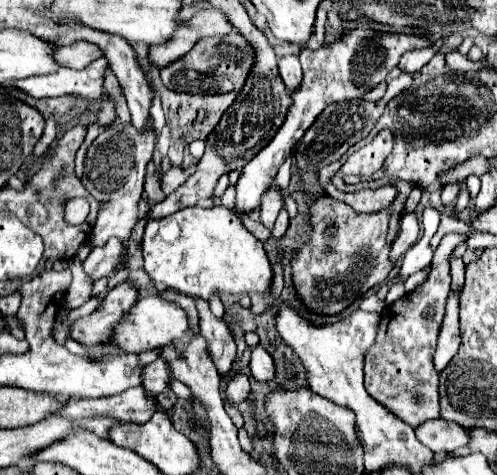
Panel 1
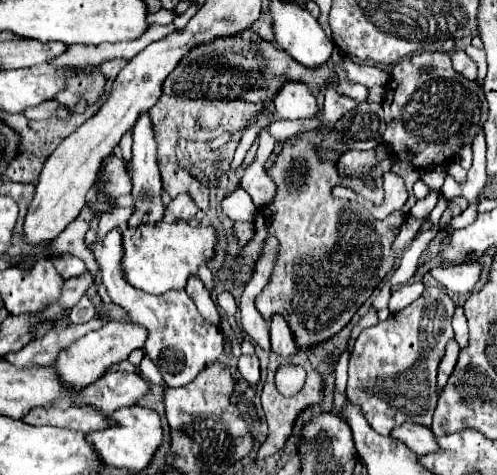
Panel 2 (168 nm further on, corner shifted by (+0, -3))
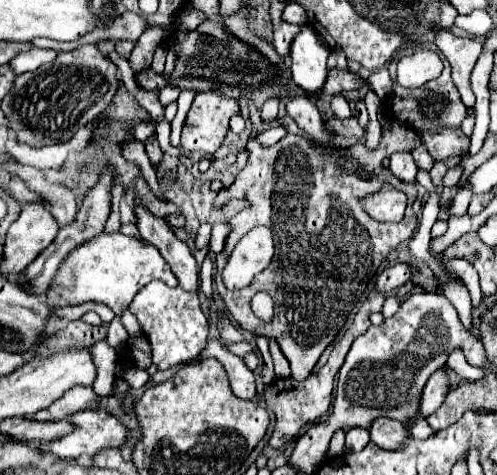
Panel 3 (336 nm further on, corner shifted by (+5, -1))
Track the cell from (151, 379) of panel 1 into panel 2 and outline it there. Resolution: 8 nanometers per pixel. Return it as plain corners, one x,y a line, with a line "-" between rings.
114,371
114,373
106,373
96,383
80,391
78,405
100,407
106,415
112,415
122,407
136,405
136,401
148,393
150,393
150,385
138,371
134,373

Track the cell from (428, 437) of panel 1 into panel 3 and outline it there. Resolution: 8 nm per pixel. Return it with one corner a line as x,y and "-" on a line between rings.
389,417
375,419
367,431
371,443
375,443
381,449
397,449
409,437
409,433
403,433
403,425

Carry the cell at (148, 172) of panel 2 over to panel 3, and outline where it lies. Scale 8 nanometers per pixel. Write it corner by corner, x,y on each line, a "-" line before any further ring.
137,207
135,215
139,219
137,227
141,235
145,237
145,241
149,241
153,247
159,249
159,253
163,255
163,259
169,263
171,271
179,279
179,285
187,291
197,291
199,271
189,247
173,235
165,219
153,217
143,207

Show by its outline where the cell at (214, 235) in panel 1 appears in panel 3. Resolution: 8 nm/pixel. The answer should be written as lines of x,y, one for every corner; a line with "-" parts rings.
101,233
91,241
77,245
65,261
59,265
49,289
47,289
47,305
51,309
67,307
67,305
81,305
87,301
105,303
115,311
115,319
107,327
107,343
111,347
127,343
129,335
119,315
129,309
133,297
139,293
141,287
151,283
153,279
163,281
165,285
173,287
173,271
167,263
163,263
161,253
149,245
147,241
137,241
133,237
125,237
123,233

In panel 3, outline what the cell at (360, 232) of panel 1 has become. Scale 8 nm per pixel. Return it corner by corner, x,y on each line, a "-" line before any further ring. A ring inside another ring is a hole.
395,119
383,123
381,143
375,149
367,149
365,143
351,147
351,153
367,165
367,173
375,173
369,179
361,179
335,169
335,165
331,165
327,157
319,157
319,153
311,149
311,143
301,135
289,133
271,147
263,147
257,141
257,135
257,131
251,131
247,141
247,167
237,175
229,189
219,192
214,201
214,207
224,206
232,198
245,197
249,201
247,209
237,213
227,223
231,231
225,239
223,251
217,255
215,287
237,325
253,335
275,339
291,365
291,377
295,381
305,381
325,347
345,325
371,277
377,275
379,263
401,241
411,239
419,225
419,219
411,209
417,199
417,187
399,181
389,173
389,169
383,169
383,159
394,152
411,152
422,141
415,131
-
383,183
389,183
407,195
405,219
399,223
373,221
359,203
359,195
371,195
379,191
-
257,225
269,227
273,233
275,255
271,263
275,263
275,267
261,271
251,285
239,291
229,291
221,285
221,263
227,263
233,245
237,245
239,239
-
273,289
275,317
269,323
263,323
251,311
251,297
257,291
273,293

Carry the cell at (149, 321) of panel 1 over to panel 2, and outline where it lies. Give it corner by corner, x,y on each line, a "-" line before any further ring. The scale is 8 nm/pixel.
110,321
104,327
100,327
98,331
92,331
88,335
84,335
82,339
78,339
76,343
72,343
72,347
68,347
68,351
64,351
64,355
60,355
60,359
56,361
54,367
66,385
70,385
74,389
88,387
96,379
100,379
112,363
120,363
130,355
130,351
142,349
146,339
148,339
148,329
144,325
138,325
132,321

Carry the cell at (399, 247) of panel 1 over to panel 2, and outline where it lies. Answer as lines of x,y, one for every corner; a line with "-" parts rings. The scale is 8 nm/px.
432,191
426,199
418,201
418,203
412,207
410,217
420,219
420,221
426,221
426,219
428,219
428,215
430,215
430,211
434,209
434,205
436,205
436,201
438,201
438,193
440,193
440,191

